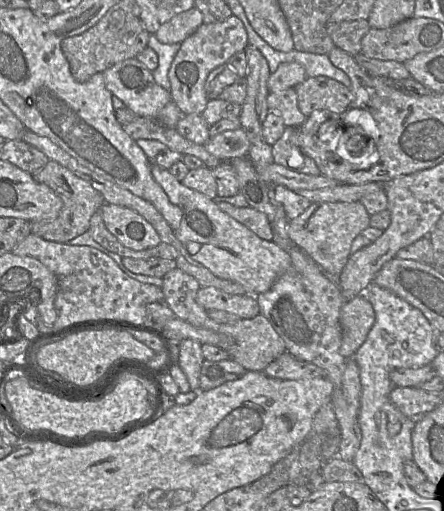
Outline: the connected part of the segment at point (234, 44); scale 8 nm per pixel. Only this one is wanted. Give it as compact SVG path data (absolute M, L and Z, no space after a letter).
M234 15L222 22L203 23L181 44L168 72L172 101L183 115L202 114L209 101L205 82L209 73L248 46L247 32L242 21Z

